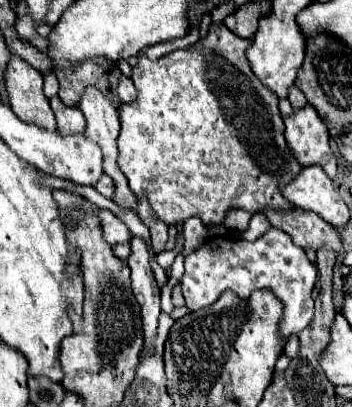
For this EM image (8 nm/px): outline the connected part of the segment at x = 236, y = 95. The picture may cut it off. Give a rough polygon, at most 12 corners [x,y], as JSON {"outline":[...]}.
{"outline":[[251,39],[133,67],[119,167],[167,225],[293,209]]}

